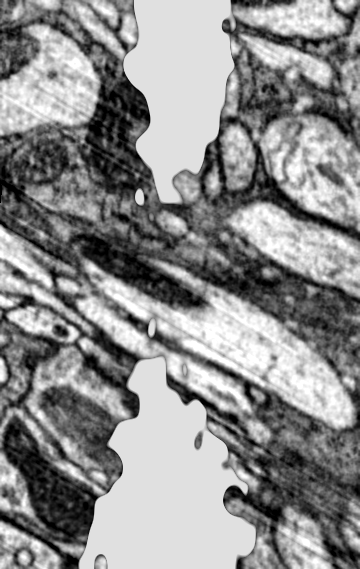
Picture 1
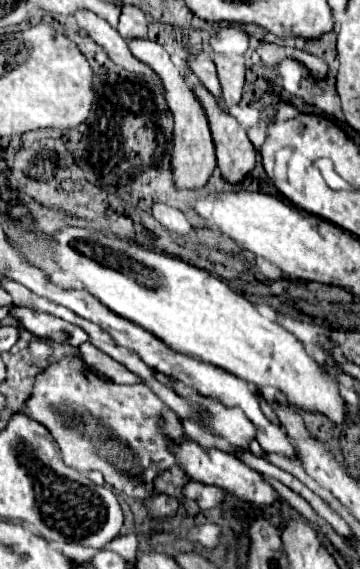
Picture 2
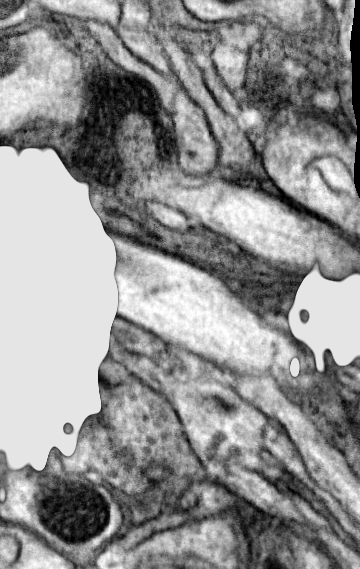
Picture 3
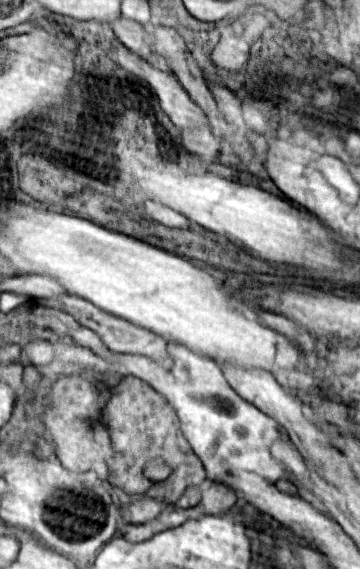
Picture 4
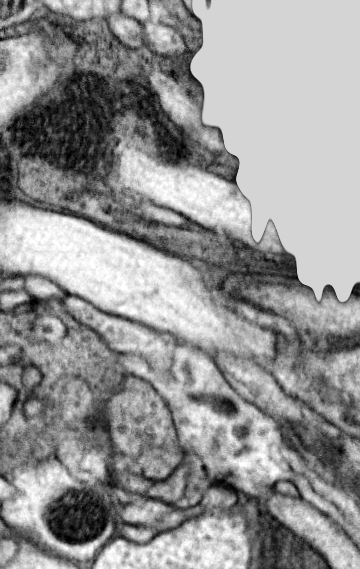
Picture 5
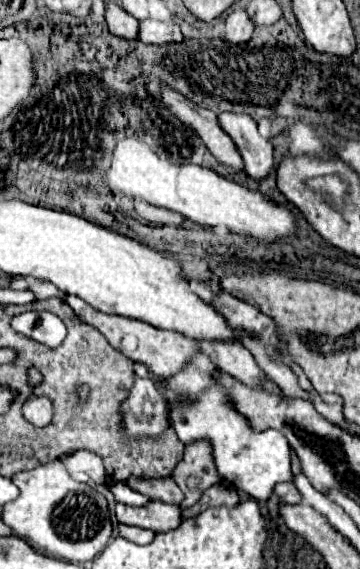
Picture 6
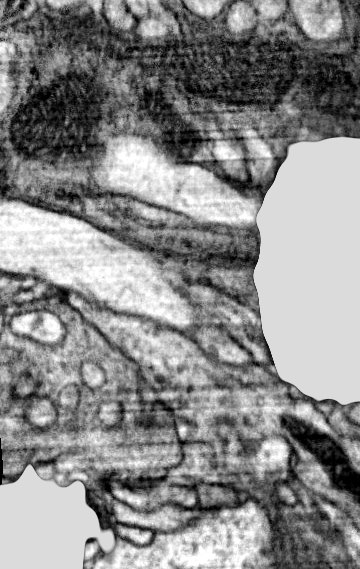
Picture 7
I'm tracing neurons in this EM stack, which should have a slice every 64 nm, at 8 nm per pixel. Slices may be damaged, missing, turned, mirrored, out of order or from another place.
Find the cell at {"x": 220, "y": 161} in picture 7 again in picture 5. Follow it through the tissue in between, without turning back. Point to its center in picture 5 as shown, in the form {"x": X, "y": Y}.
{"x": 191, "y": 114}

